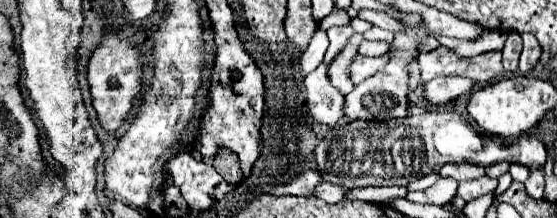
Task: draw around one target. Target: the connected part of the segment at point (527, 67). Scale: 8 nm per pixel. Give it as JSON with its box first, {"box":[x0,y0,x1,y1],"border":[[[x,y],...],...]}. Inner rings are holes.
{"box":[519,33,541,75],"border":[[[523,33],[523,53],[521,53],[521,59],[519,59],[519,73],[527,75],[535,69],[535,65],[539,63],[539,57],[541,57],[541,47],[539,47],[539,41],[535,39],[535,35],[531,33]]]}

